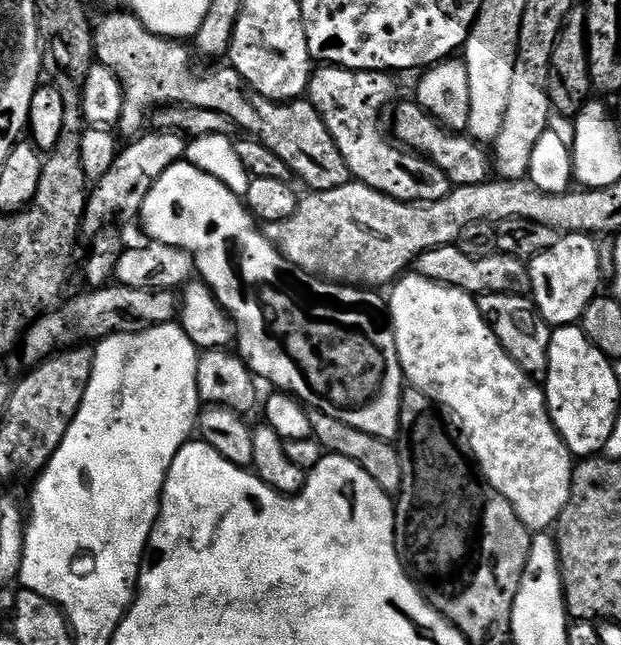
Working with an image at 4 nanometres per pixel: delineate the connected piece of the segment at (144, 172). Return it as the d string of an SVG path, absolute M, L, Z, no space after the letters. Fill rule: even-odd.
M148 130L135 137L131 142L119 149L112 169L95 181L88 197L88 205L84 211L83 235L95 238L105 231L106 226L115 216L127 210L133 218L139 217L140 207L146 202L146 194L150 194L152 184L158 182L160 175L170 166L181 163L186 156L186 140L179 132Z

